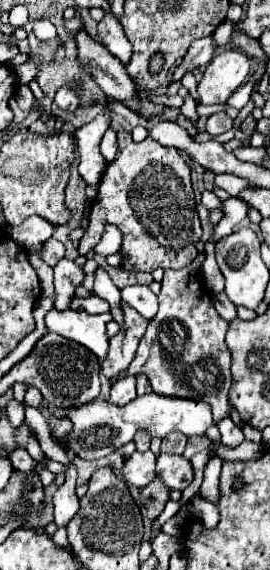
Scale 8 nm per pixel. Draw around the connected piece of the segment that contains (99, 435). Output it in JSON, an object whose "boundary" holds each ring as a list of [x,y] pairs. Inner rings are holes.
{"boundary":[[[158,394],[136,396],[126,406],[114,406],[112,402],[94,400],[80,408],[64,410],[64,416],[74,422],[74,430],[68,438],[68,452],[84,458],[96,460],[112,454],[124,444],[132,442],[138,430],[148,432],[152,438],[166,438],[170,432],[182,432],[184,436],[202,436],[212,424],[212,408],[206,402],[196,402],[190,398],[164,398]]]}

